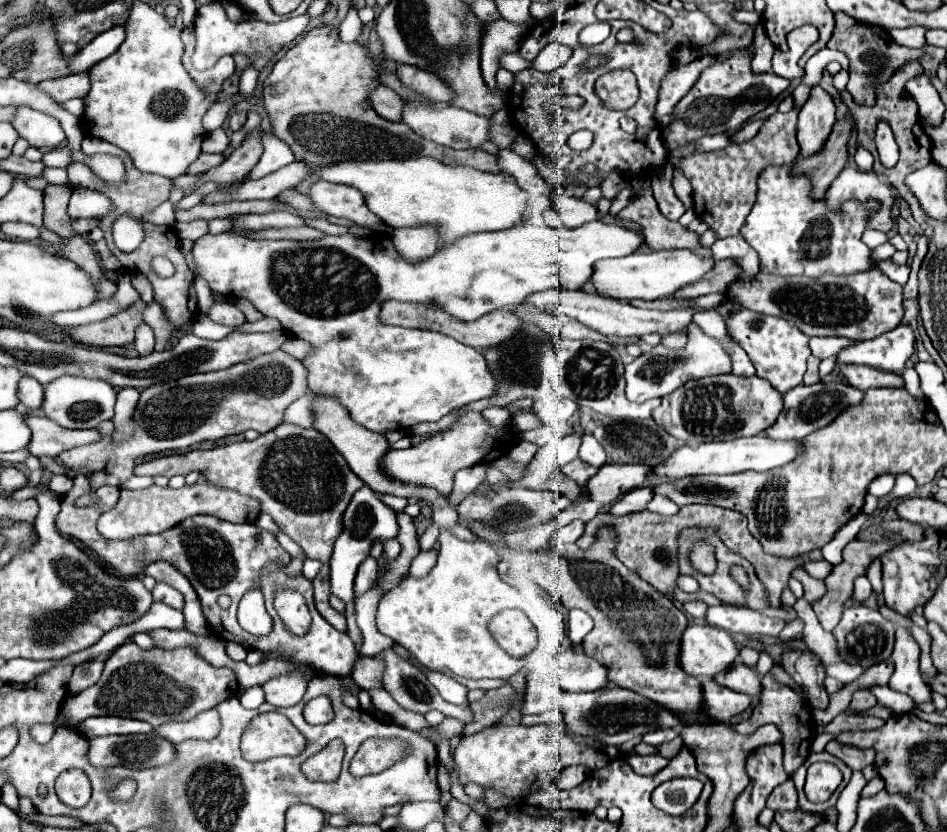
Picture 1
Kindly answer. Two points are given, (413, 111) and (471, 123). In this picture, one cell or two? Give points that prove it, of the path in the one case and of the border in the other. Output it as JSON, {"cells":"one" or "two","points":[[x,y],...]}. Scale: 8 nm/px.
{"cells":"one","points":[[441,122]]}

